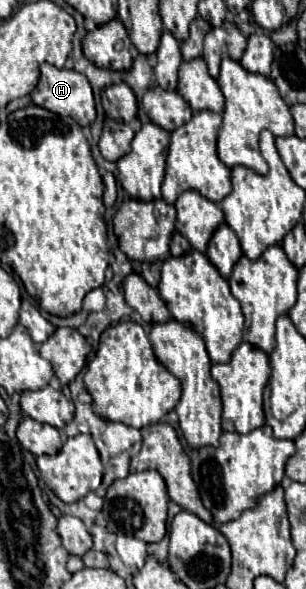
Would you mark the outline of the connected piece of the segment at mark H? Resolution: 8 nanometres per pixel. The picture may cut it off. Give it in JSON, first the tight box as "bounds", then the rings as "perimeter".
{"bounds":[33,64,95,126],"perimeter":[[[43,64],[41,78],[33,90],[33,102],[59,116],[71,116],[79,126],[89,126],[95,120],[95,102],[89,80],[67,68]]]}

